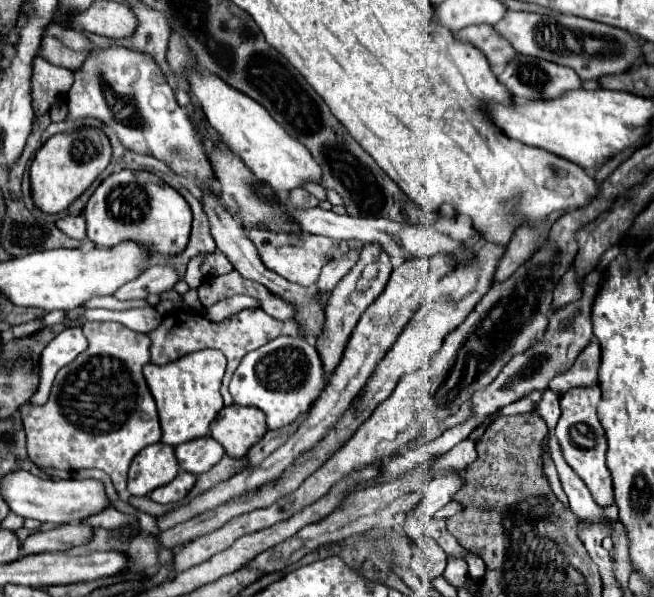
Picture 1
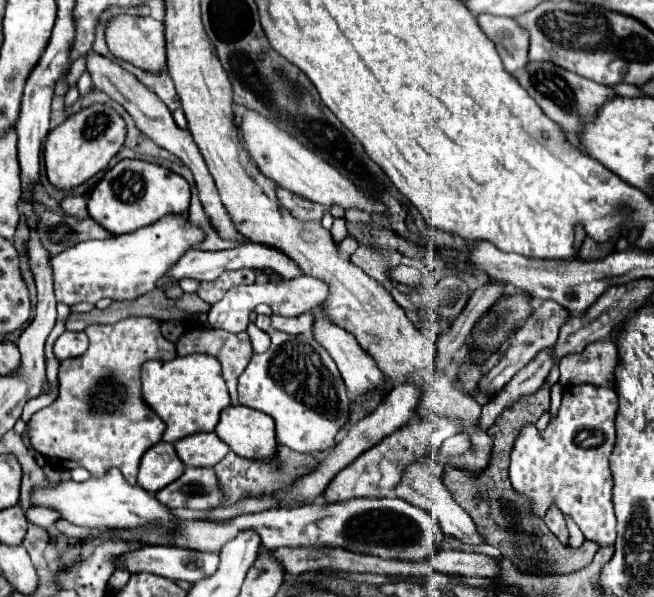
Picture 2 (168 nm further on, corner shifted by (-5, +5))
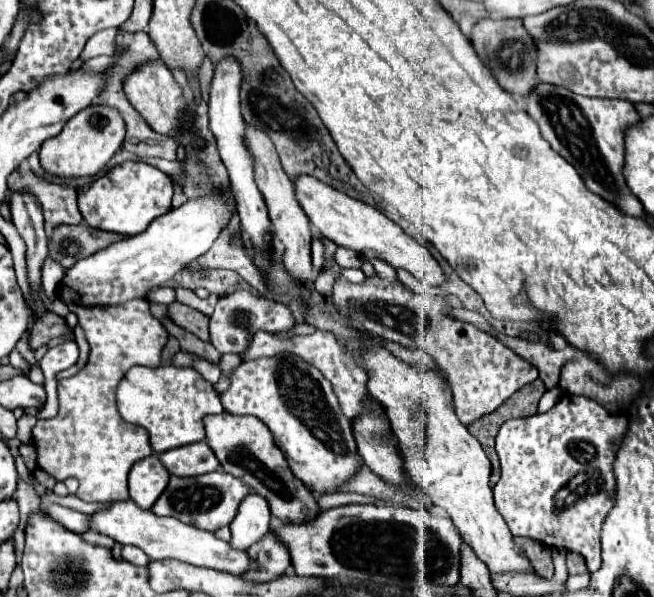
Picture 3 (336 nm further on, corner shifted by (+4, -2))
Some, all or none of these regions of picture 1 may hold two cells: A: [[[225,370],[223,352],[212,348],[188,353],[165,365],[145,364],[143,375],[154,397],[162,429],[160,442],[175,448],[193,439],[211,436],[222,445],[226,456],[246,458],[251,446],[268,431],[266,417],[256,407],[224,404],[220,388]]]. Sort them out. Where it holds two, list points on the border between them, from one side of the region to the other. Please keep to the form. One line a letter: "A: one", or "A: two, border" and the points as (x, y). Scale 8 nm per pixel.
A: two, border (225, 405), (210, 423), (210, 435)

